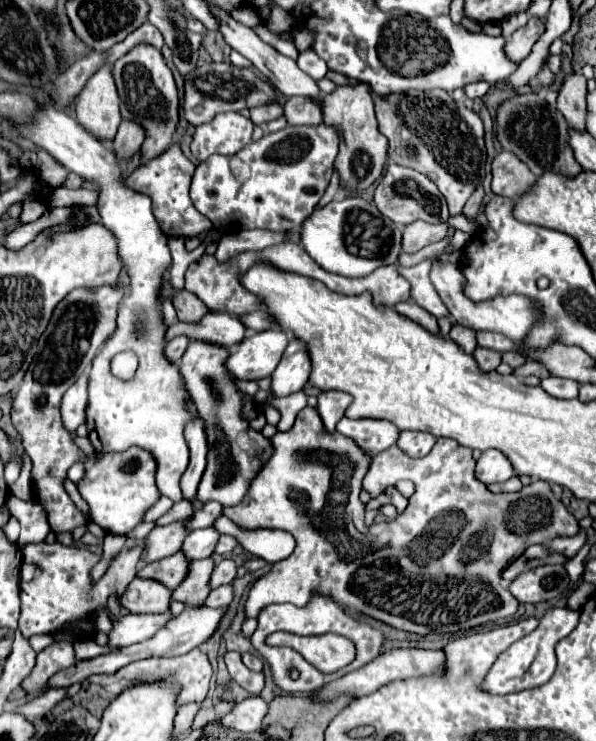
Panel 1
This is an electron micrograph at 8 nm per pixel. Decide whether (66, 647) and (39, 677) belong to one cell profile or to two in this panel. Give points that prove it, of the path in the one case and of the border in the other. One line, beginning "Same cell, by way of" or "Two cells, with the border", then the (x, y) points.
Same cell, by way of (63, 654), (47, 653), (38, 676)

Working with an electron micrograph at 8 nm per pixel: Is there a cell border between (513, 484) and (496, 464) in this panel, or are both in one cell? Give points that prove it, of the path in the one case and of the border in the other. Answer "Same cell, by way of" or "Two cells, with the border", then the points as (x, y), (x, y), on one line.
Two cells, with the border (487, 485), (494, 485), (495, 483), (505, 482), (506, 480), (512, 478), (512, 476), (517, 475)

